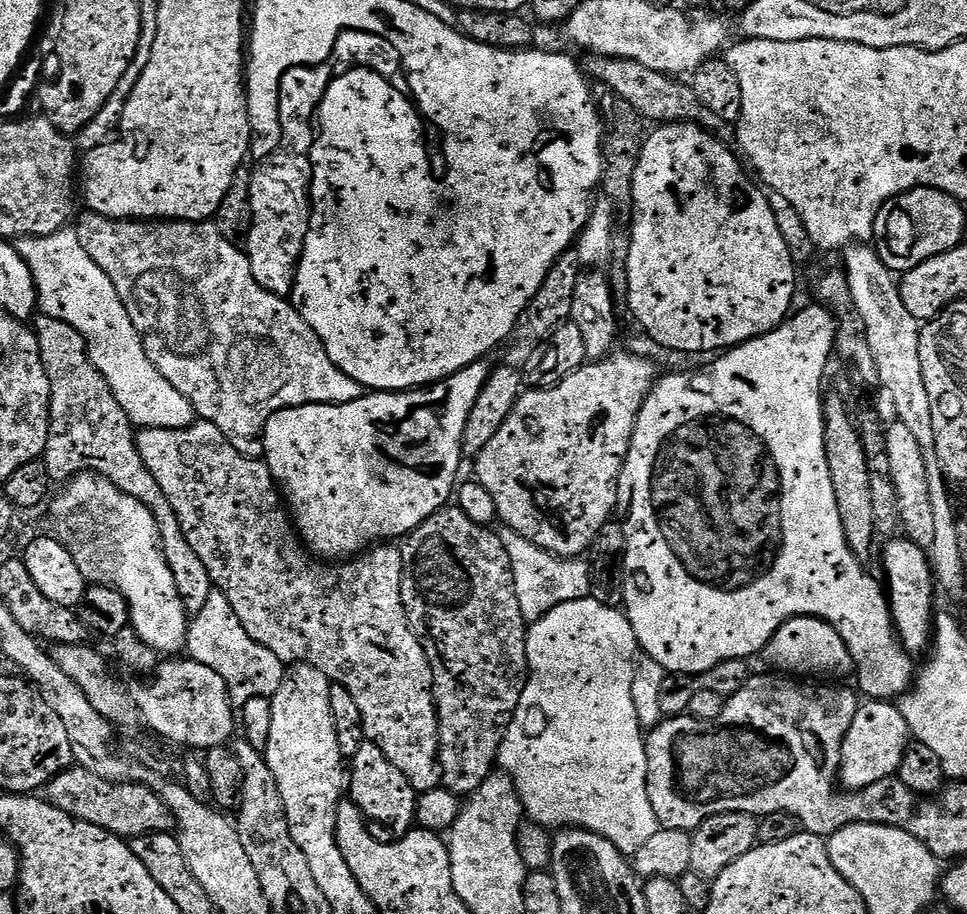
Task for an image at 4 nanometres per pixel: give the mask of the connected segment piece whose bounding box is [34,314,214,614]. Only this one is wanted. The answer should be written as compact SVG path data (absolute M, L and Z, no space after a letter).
M37 315L34 331L42 354L42 366L46 366L50 378L50 424L42 457L45 466L56 478L63 472L68 478L78 472L95 472L114 482L114 486L130 494L130 498L138 498L138 502L145 504L156 519L164 557L170 566L170 574L174 574L174 586L178 586L185 610L189 614L200 612L214 590L210 574L206 566L202 566L202 558L194 554L194 546L186 542L186 534L182 534L182 526L178 526L178 518L166 494L162 494L162 486L158 486L154 474L146 470L146 462L142 462L136 449L134 425L126 410L122 410L118 398L114 398L106 378L88 356L88 344L74 326L53 316Z

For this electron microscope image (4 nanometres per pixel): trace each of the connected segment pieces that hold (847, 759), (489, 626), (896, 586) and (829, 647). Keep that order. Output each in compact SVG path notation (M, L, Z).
M868 700L861 703L854 714L854 722L844 739L840 755L839 783L845 789L860 790L863 784L876 786L887 776L895 777L900 770L904 752L910 746L910 733L906 718L902 718L899 707L887 700Z
M445 506L430 518L423 520L414 531L408 533L402 544L404 553L402 602L408 615L408 623L415 626L416 635L420 637L421 641L426 642L428 660L432 664L432 690L436 697L436 713L440 727L440 778L443 787L460 798L467 797L479 790L482 782L493 775L494 765L500 754L500 744L504 740L505 732L508 731L508 724L516 715L516 708L520 705L520 699L524 693L524 685L528 682L526 642L528 641L529 625L522 614L522 606L518 606L518 594L514 586L510 554L506 554L503 539L499 535L496 537L492 531L491 527L474 522L460 507Z
M899 538L884 552L884 572L888 575L886 580L886 595L892 609L892 622L896 625L897 633L903 643L904 651L909 654L917 654L929 647L934 635L934 611L932 612L932 592L934 594L934 579L932 566L928 563L928 553L919 548L914 541L907 538Z
M814 616L787 620L764 647L762 659L772 667L769 669L792 678L844 678L840 676L851 677L854 672L850 650L846 650L846 642L842 642L838 630Z

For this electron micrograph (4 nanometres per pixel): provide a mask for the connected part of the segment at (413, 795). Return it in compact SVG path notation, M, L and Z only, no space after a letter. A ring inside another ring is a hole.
M367 742L356 752L352 764L350 760L350 800L357 804L360 812L373 825L385 824L389 837L399 838L413 831L417 823L416 802L418 793L412 783L394 766L376 744ZM352 792L352 796L351 796ZM373 820L373 821L372 821Z

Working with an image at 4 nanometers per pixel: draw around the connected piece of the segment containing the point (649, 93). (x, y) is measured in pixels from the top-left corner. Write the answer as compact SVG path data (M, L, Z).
M615 60L606 70L610 72L595 72L591 79L596 84L605 84L603 87L607 91L615 92L620 99L630 102L630 106L638 113L641 121L653 120L653 125L656 126L681 122L699 122L704 126L717 123L716 116L710 114L710 110L702 106L698 94L694 94L691 83L683 79L665 76L658 70L649 70L647 66L642 66L642 62L629 60Z

